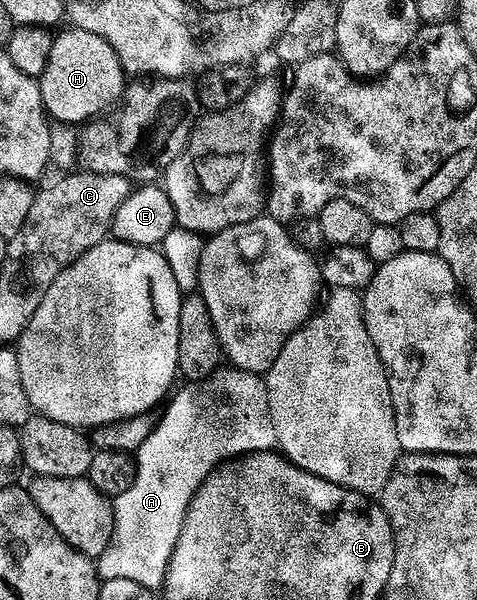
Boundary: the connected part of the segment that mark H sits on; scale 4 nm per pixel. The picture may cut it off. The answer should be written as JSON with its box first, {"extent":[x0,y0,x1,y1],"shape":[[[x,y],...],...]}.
{"extent":[37,27,128,126],"shape":[[[66,27],[54,37],[48,66],[44,68],[44,74],[37,77],[38,89],[43,106],[57,123],[82,126],[109,113],[121,101],[128,76],[122,70],[116,50],[112,50],[100,34],[92,34],[92,30],[83,28]]]}

